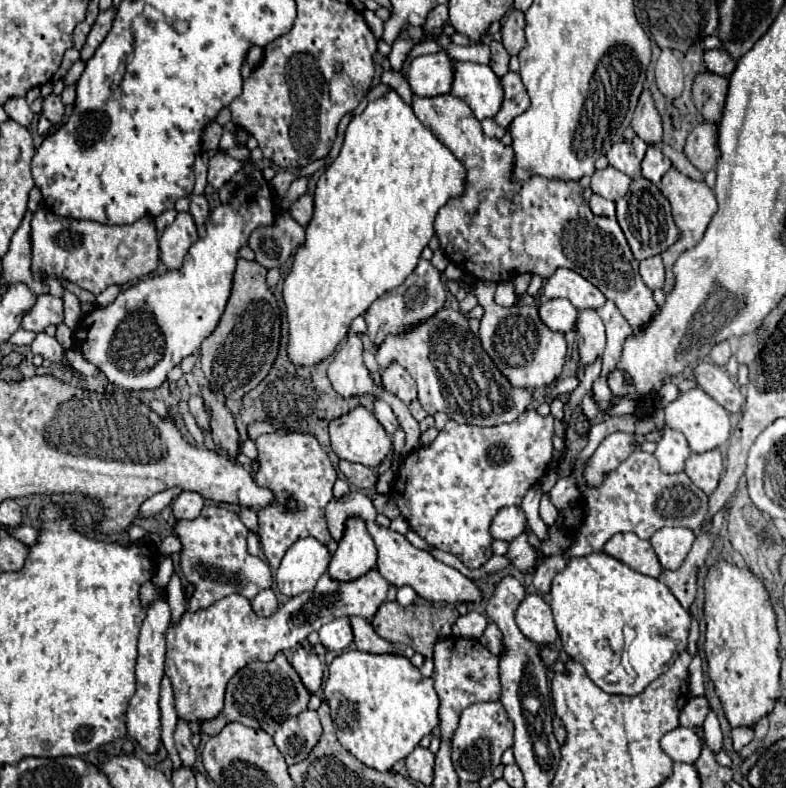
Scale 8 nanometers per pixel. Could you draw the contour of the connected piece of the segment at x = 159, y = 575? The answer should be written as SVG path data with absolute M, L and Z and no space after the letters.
M165 558L165 560L159 564L159 568L157 568L155 576L153 576L153 582L155 582L157 586L165 588L167 582L169 582L169 578L171 578L171 574L173 574L173 562L171 562L171 558Z

